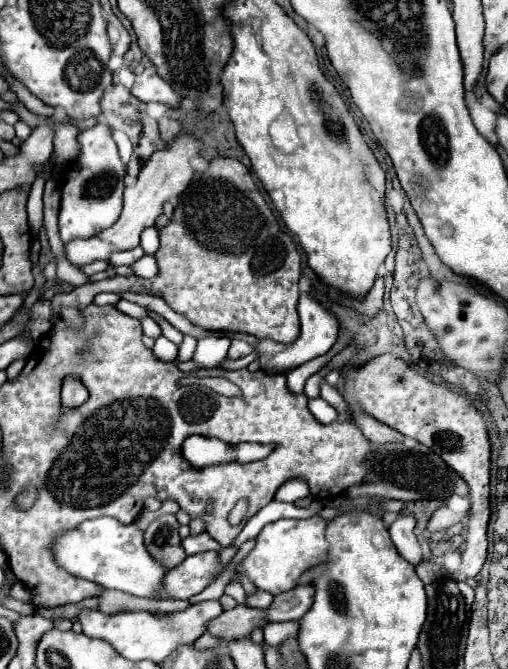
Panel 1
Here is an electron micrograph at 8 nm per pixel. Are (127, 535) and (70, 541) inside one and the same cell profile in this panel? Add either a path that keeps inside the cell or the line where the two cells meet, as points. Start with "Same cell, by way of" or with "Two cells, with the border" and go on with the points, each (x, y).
Same cell, by way of (124, 539)

